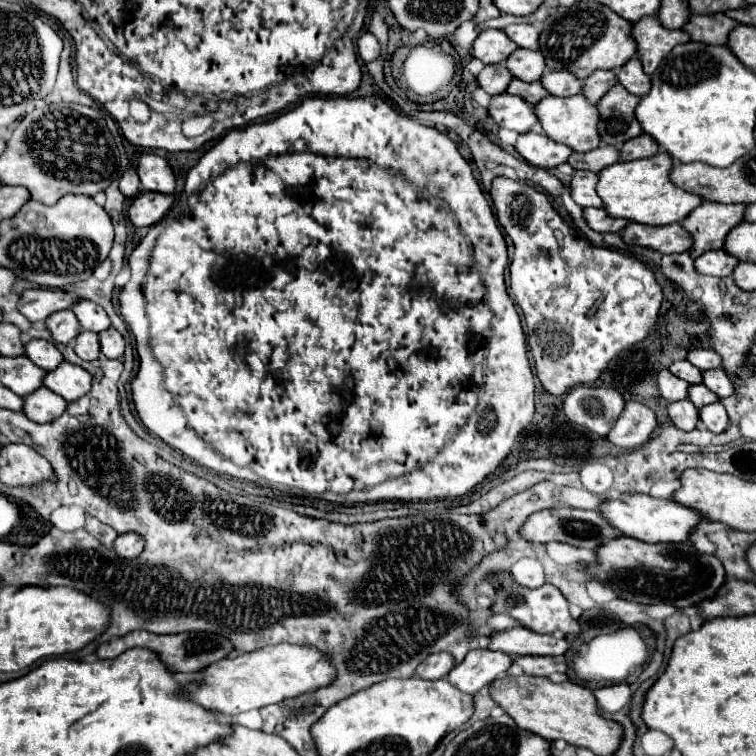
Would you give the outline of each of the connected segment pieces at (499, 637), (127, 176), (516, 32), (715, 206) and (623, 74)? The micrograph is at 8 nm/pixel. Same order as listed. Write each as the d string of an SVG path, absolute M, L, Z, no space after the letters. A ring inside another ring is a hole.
M513 627L493 635L489 649L509 655L565 655L569 649L567 639L555 639L553 635L539 635L525 627Z
M127 169L119 181L119 191L125 197L135 197L139 193L139 177L135 169Z
M509 25L503 31L523 49L539 49L539 31L533 25Z
M701 203L695 211L691 211L681 225L691 233L693 245L689 255L697 259L705 251L721 249L727 233L743 221L743 203L721 205L721 203Z
M637 57L629 59L619 69L619 73L615 73L615 75L617 75L617 83L623 85L629 93L633 93L637 97L647 95L647 91L651 89L651 77L643 73L643 67L639 65L639 59Z

